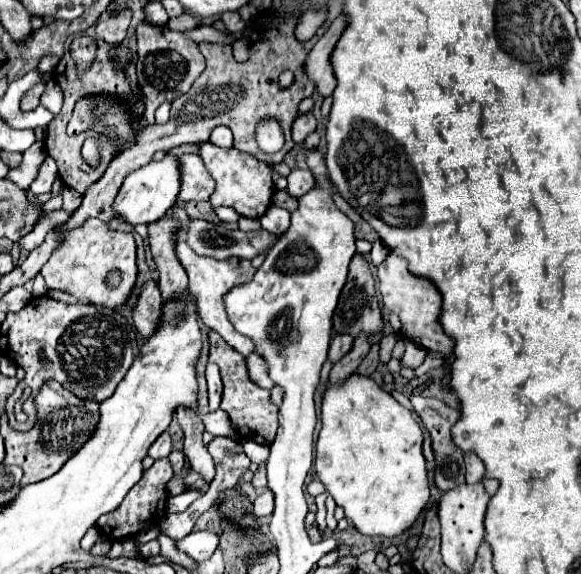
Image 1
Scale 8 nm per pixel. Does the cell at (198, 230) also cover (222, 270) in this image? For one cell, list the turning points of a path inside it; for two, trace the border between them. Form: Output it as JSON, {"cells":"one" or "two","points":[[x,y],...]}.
{"cells":"two","points":[[190,220],[186,240],[192,252],[201,257],[212,257],[219,261],[230,258],[251,260]]}

